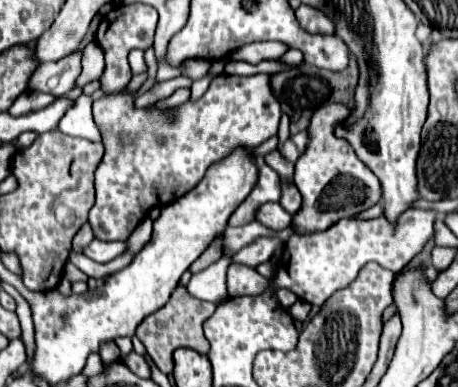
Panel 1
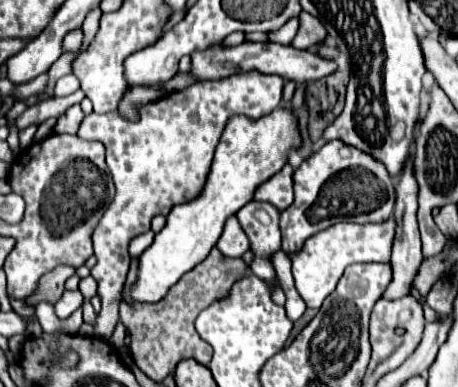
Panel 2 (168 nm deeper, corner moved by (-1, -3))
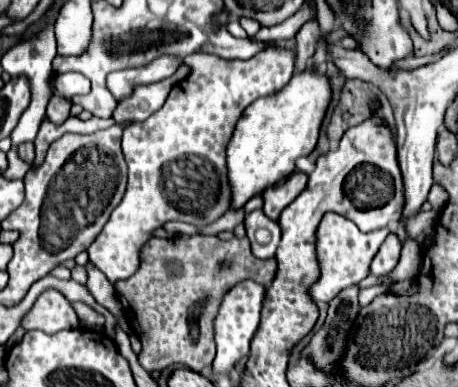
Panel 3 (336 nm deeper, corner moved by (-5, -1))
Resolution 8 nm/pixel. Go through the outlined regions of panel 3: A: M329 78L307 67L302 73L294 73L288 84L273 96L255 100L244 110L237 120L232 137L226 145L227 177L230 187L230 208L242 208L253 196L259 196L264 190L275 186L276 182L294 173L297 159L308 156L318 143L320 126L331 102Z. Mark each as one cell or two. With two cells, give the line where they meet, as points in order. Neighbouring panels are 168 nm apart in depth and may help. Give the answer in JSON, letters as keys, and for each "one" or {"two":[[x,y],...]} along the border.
{"A":"one"}

